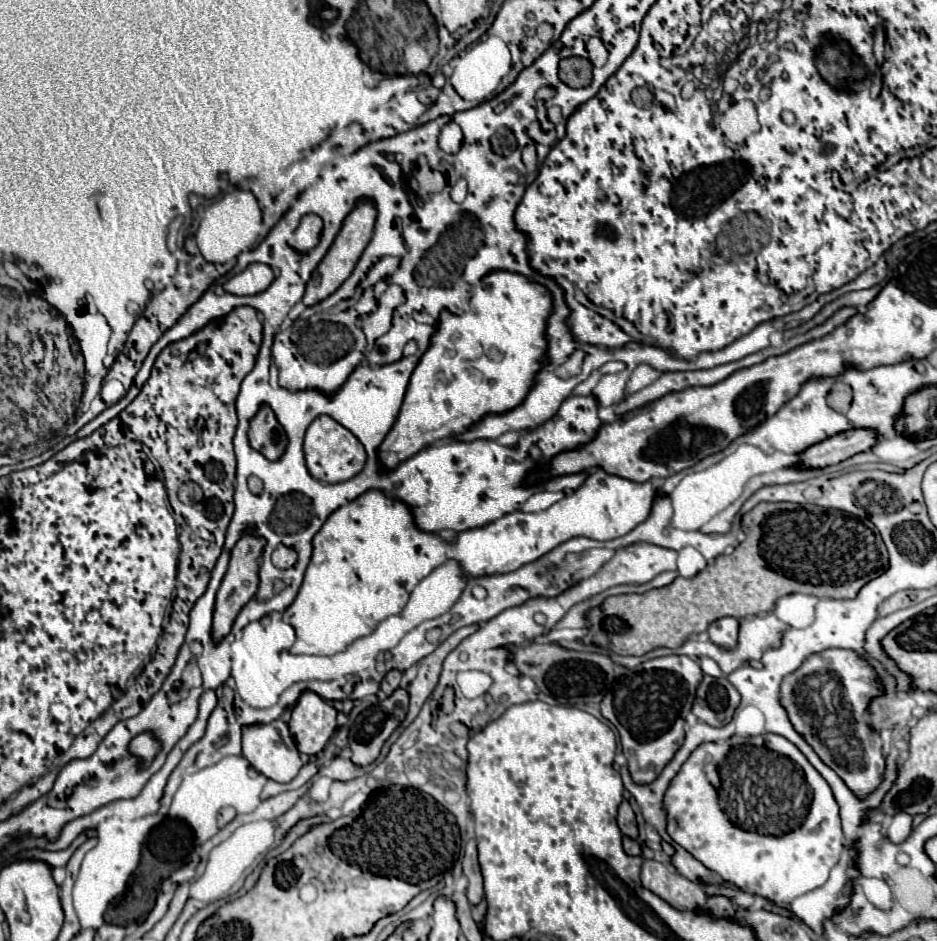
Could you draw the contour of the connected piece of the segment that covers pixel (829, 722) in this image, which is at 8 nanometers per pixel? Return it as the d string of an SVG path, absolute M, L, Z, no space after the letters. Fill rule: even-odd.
M828 648L808 656L780 686L780 704L794 730L846 782L858 800L868 798L884 780L882 738L866 720L870 700L880 694L884 694L884 686L870 662L844 648Z

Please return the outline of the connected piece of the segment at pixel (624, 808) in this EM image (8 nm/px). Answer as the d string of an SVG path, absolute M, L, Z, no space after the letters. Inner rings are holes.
M624 800L620 804L620 808L618 808L618 828L620 828L620 832L624 836L634 838L634 840L638 838L639 830L638 826L636 826L636 816L634 816L634 810L630 808L628 800Z

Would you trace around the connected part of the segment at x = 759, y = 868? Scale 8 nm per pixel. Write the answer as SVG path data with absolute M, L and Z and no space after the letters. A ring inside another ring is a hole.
M760 734L750 738L732 736L726 742L700 744L672 778L662 800L662 808L666 810L666 832L676 844L688 850L724 882L762 896L778 906L790 906L794 898L822 888L830 870L838 864L844 852L840 808L830 786L820 778L820 774L816 774L816 768L804 754L778 734ZM714 776L720 778L718 788L712 786ZM818 802L820 820L808 820L808 814Z

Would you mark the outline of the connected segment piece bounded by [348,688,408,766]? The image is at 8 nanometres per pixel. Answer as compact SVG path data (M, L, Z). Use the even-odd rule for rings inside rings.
M398 688L378 706L370 706L350 726L348 746L352 752L352 762L356 766L372 764L390 738L390 734L400 726L408 712L408 692Z

